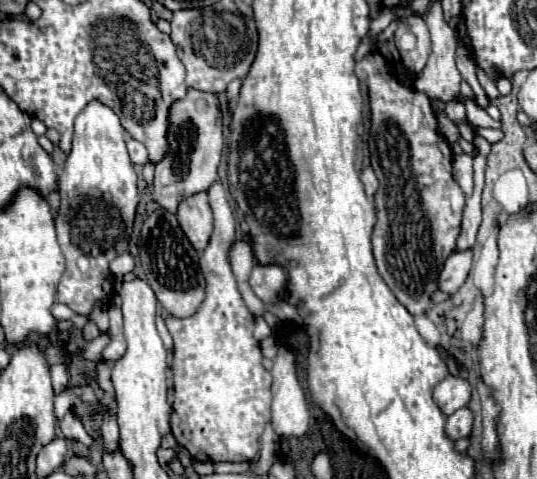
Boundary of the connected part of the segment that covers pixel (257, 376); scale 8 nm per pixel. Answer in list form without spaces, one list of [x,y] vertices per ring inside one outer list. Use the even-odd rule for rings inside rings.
[[[215,181],[207,189],[207,197],[215,229],[207,249],[201,253],[201,271],[207,281],[205,301],[193,317],[165,317],[175,341],[171,365],[175,383],[171,431],[177,443],[197,461],[243,463],[257,457],[259,439],[271,421],[271,373],[261,363],[259,341],[253,337],[253,315],[237,291],[229,265],[229,245],[237,241],[237,233],[227,187]]]

